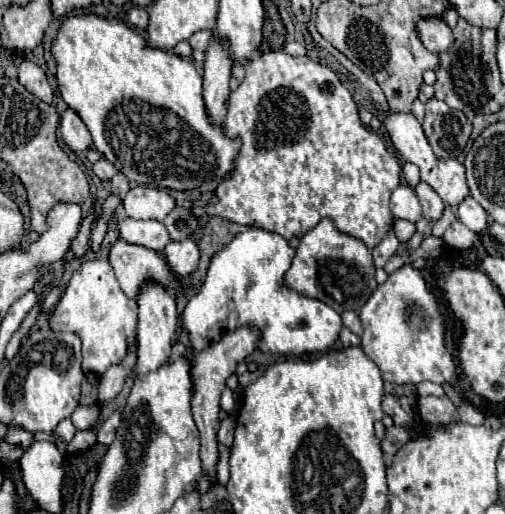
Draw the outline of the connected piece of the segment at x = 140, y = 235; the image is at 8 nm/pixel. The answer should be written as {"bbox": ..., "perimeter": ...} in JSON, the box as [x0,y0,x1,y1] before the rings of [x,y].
{"bbox":[115,217,171,253],"perimeter":[[[127,217],[123,221],[117,221],[115,227],[117,227],[121,241],[141,245],[141,247],[147,247],[147,249],[153,249],[153,251],[159,251],[159,253],[171,241],[165,225],[159,223],[159,221],[153,221],[153,219],[135,221],[135,219]]]}

